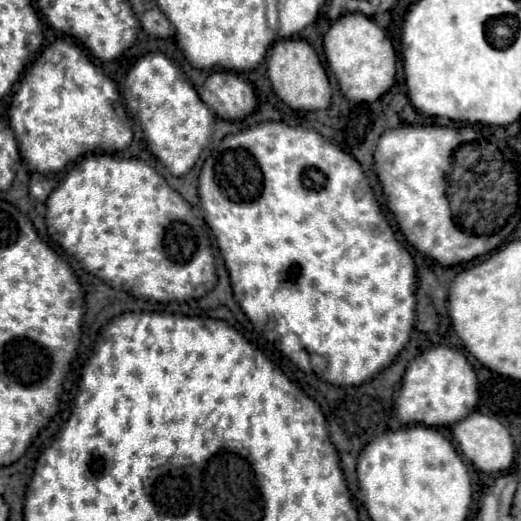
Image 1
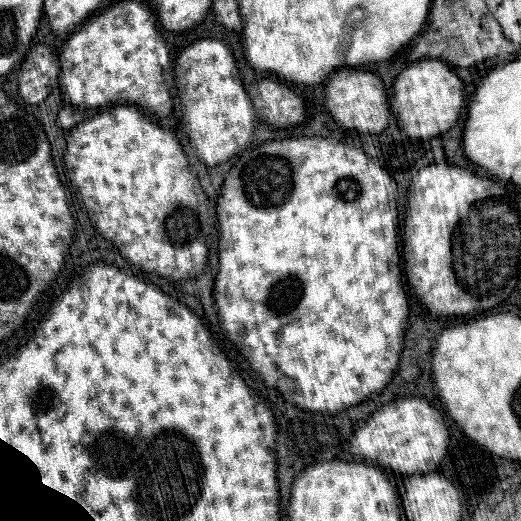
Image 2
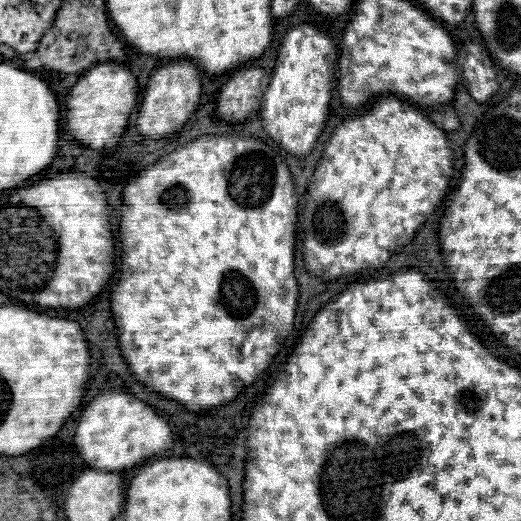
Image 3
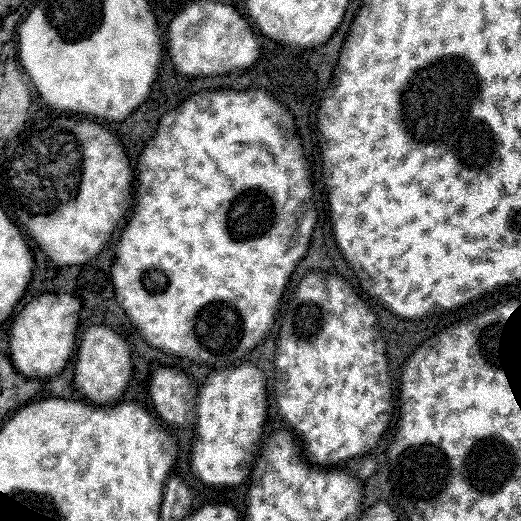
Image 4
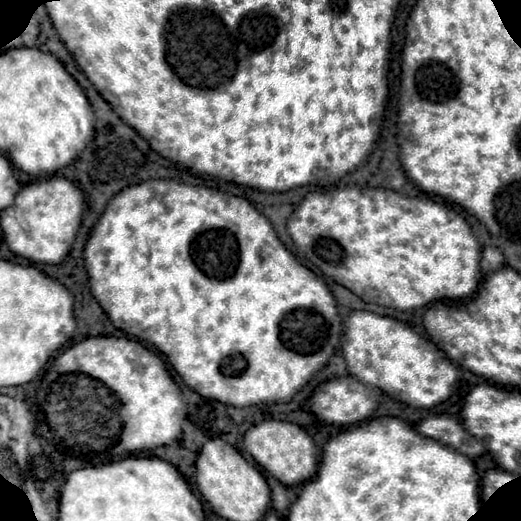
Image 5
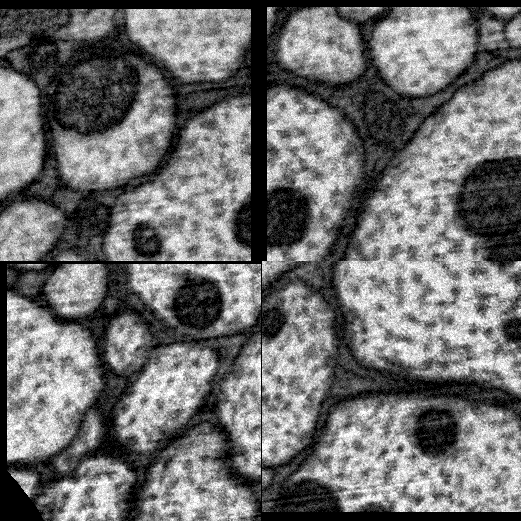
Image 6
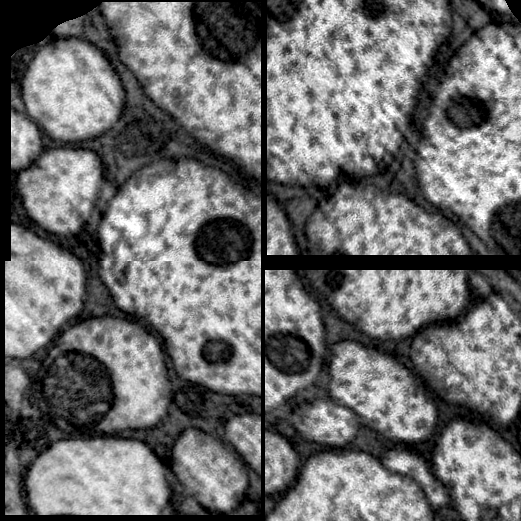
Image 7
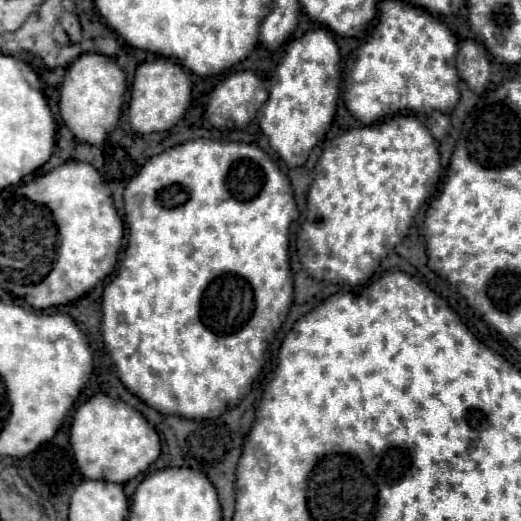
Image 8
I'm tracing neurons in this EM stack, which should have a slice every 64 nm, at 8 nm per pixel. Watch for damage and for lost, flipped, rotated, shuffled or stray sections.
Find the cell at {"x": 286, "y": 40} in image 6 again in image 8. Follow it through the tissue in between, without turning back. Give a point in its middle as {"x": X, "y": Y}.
{"x": 109, "y": 440}

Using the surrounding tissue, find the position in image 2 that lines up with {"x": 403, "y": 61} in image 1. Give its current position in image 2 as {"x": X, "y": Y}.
{"x": 467, "y": 113}

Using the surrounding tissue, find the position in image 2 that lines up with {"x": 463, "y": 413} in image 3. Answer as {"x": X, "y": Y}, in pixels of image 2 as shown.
{"x": 51, "y": 416}

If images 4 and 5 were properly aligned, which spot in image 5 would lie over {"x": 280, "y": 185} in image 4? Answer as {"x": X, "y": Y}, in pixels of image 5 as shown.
{"x": 206, "y": 216}

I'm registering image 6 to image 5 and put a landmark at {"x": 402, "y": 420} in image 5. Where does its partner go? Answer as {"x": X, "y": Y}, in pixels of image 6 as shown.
{"x": 102, "y": 399}

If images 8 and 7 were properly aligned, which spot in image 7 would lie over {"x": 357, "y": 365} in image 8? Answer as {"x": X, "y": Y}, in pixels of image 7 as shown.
{"x": 299, "y": 106}

